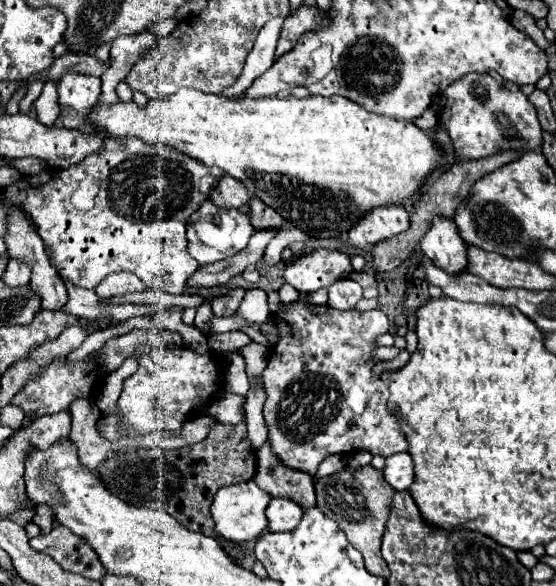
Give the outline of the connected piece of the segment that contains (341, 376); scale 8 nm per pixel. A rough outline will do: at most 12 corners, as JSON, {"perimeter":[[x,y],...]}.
{"perimeter":[[380,309],[270,321],[264,419],[284,465],[408,449],[372,375]]}

